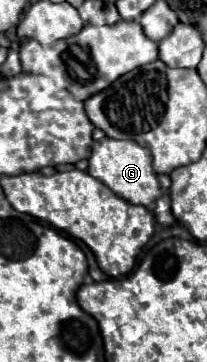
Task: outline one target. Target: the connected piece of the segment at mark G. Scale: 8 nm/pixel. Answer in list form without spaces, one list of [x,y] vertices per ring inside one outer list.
[[[102,138],[94,142],[92,154],[88,158],[88,174],[104,182],[114,194],[120,198],[140,204],[140,206],[150,206],[156,202],[162,192],[158,184],[158,176],[152,170],[152,154],[148,148],[132,142],[132,140],[114,140],[114,138]]]

